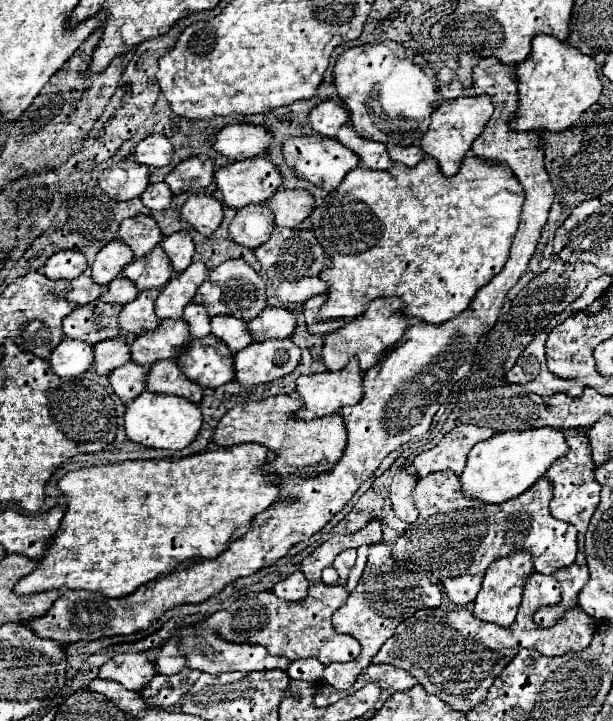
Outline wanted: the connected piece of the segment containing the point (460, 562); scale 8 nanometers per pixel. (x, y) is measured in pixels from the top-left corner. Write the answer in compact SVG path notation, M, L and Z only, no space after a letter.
M439 471L429 477L419 479L417 487L419 491L413 493L415 505L419 509L419 519L413 523L409 531L405 531L403 537L395 541L395 559L409 559L413 563L413 571L431 571L433 569L433 579L439 579L441 585L445 587L445 593L449 595L453 605L469 605L475 601L483 575L487 567L497 559L505 557L513 551L529 549L535 559L535 571L543 575L551 575L553 571L567 567L569 563L575 561L577 555L577 530L570 523L557 521L549 513L549 501L553 497L553 485L547 477L541 477L533 489L527 493L521 493L517 499L509 499L499 505L483 503L477 499L467 499L461 491L461 481L455 473L449 471Z

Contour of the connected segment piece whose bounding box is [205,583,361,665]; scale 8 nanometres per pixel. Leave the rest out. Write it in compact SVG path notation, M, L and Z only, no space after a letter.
M315 583L309 587L309 597L303 601L285 601L271 591L245 593L233 601L227 609L217 611L205 623L215 625L215 633L231 643L263 645L273 655L283 655L291 661L303 657L315 657L323 665L329 663L347 663L361 653L355 637L341 635L331 625L331 615L347 601L347 593L341 585Z

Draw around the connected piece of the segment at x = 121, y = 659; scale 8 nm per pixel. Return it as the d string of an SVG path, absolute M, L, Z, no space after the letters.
M121 653L101 667L99 677L117 681L125 689L141 693L141 689L149 685L149 677L153 677L155 673L157 669L149 653Z

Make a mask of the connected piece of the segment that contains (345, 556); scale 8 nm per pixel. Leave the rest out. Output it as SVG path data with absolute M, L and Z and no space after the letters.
M347 549L347 551L343 551L343 553L339 553L339 555L335 557L333 567L337 569L341 581L347 581L347 575L349 575L351 567L355 565L355 557L357 557L357 551L355 551L355 549Z

